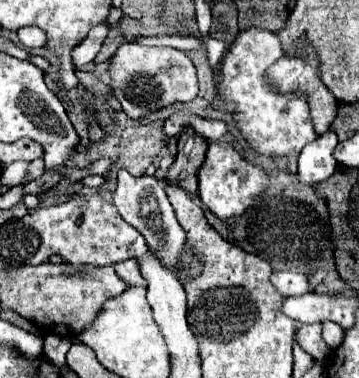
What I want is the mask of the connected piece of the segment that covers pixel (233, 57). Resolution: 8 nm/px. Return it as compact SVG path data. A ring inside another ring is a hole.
M255 26L241 30L221 62L219 82L215 86L217 96L213 100L213 106L235 118L237 128L243 132L245 140L255 152L269 158L287 158L289 172L297 174L297 158L301 150L317 140L319 134L311 124L307 96L303 96L301 92L279 94L271 88L267 80L267 69L283 56L285 50L277 34Z

